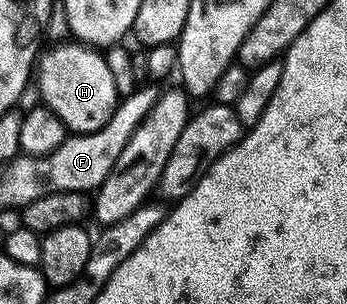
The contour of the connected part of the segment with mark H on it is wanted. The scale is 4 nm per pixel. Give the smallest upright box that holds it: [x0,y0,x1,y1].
[37,41,121,135]

